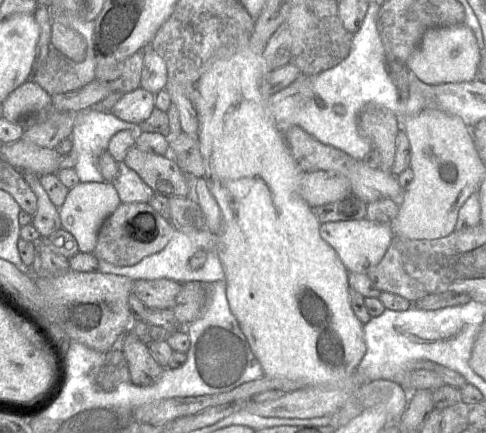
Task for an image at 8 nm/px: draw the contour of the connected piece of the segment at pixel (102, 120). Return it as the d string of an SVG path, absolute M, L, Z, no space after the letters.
M89 109L76 112L76 122L71 134L76 164L73 167L80 182L106 181L97 168L97 158L107 150L110 138L122 130L134 130L132 123L122 121L110 111Z

